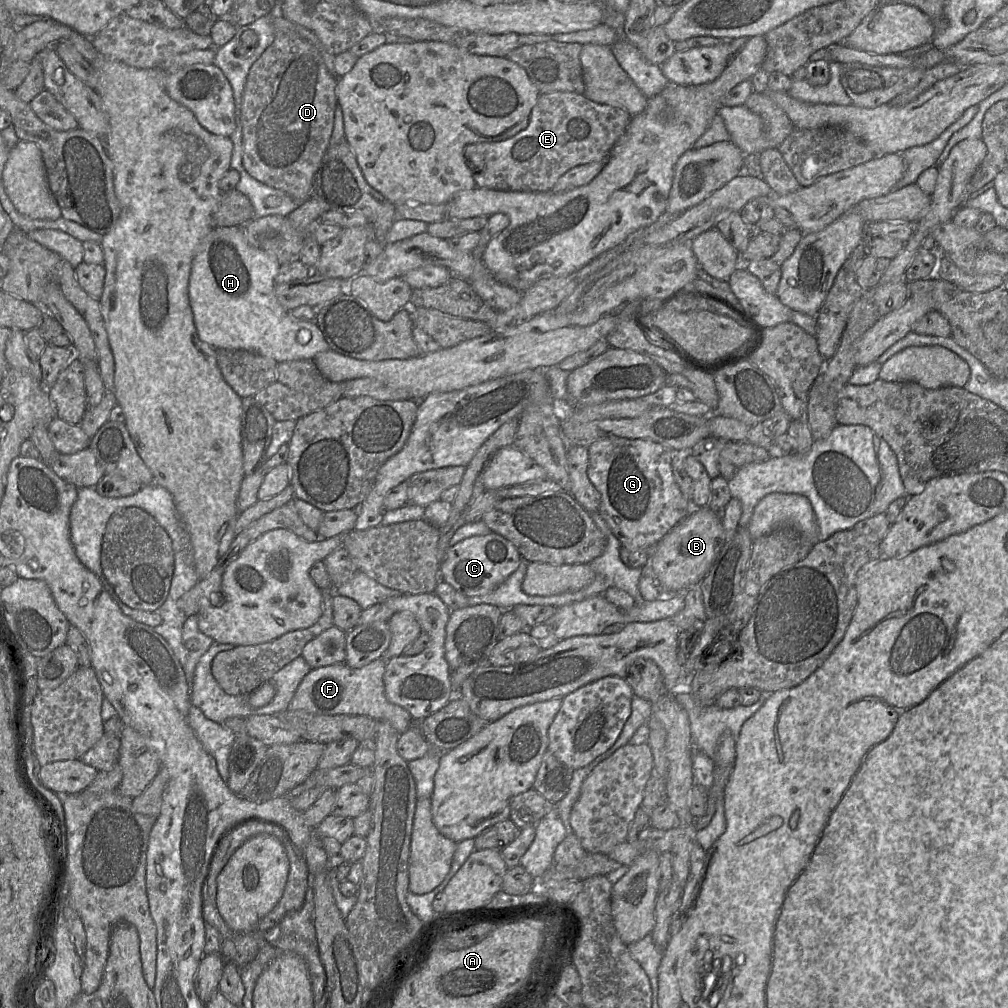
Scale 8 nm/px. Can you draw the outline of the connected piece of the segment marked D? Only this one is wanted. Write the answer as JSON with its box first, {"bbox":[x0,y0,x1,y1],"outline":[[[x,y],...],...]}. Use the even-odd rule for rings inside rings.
{"bbox":[241,32,338,205],"outline":[[[277,32],[273,43],[261,54],[249,69],[242,96],[241,122],[243,134],[242,165],[246,172],[259,182],[284,191],[298,205],[309,200],[314,194],[314,181],[323,157],[330,147],[330,139],[334,128],[335,111],[337,108],[336,85],[338,77],[332,75],[318,52],[308,41],[291,32]]]}

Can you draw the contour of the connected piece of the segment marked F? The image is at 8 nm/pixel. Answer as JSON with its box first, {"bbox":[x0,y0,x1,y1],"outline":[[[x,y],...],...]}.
{"bbox":[288,658,412,734],"outline":[[[379,658],[358,669],[350,668],[346,663],[312,669],[298,686],[288,709],[320,715],[369,716],[378,721],[390,722],[402,734],[412,726],[412,717],[407,710],[387,700],[384,684],[386,665],[386,659]]]}

